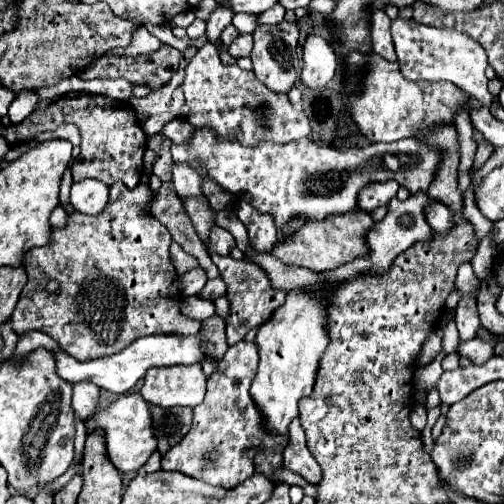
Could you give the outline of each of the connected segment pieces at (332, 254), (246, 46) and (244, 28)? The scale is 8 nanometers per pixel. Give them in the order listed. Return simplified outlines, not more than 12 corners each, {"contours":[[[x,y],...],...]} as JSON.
{"contours":[[[359,209],[307,221],[277,241],[287,265],[337,269],[367,253]],[[239,35],[229,45],[231,57],[249,55],[253,49],[251,35]],[[237,13],[233,25],[241,33],[253,33],[257,17],[251,13]]]}

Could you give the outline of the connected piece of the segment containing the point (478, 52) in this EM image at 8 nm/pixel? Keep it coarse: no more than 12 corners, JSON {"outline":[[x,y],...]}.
{"outline":[[391,23],[405,79],[491,101],[487,55],[453,29]]}

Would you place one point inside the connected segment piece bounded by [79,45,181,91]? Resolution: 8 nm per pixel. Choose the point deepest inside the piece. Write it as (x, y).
(155, 70)

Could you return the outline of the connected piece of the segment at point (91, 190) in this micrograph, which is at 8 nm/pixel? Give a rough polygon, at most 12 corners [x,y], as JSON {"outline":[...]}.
{"outline":[[85,179],[71,187],[71,205],[97,215],[105,209],[109,187]]}

